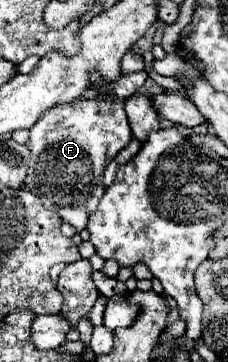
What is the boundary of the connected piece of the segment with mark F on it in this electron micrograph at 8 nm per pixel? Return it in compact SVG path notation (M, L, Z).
M119 97L77 99L71 105L55 105L43 111L25 143L31 151L25 187L35 193L47 209L59 213L63 221L81 231L87 227L87 217L97 209L105 193L103 169L131 139L133 133L123 109L123 99Z

